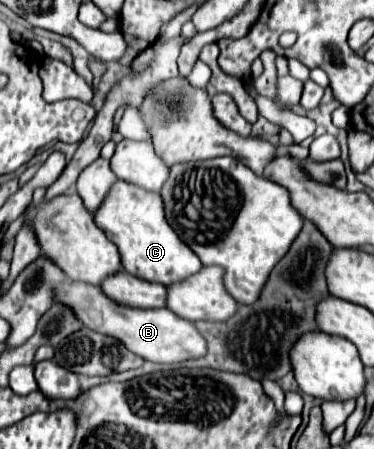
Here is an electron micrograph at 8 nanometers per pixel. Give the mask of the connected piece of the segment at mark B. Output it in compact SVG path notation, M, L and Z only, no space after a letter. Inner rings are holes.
M72 280L66 284L60 284L56 288L56 302L68 304L76 312L76 316L84 322L84 326L88 326L90 330L118 338L120 342L124 342L128 346L130 352L134 352L136 356L142 356L144 360L150 360L150 362L178 364L178 362L202 358L208 352L206 340L198 332L198 328L192 322L172 314L168 308L164 308L164 310L122 308L116 302L108 300L98 286L78 284Z

